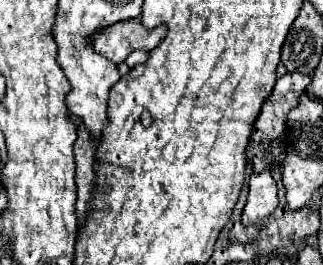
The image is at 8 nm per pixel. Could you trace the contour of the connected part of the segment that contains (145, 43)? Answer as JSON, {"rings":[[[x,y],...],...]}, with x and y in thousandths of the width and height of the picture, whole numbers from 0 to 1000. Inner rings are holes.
{"rings":[[[415,68],[390,83],[359,83],[310,113],[291,143],[279,143],[279,166],[303,204],[328,211],[353,242],[372,242],[421,181],[471,189],[477,174],[489,174],[495,151],[508,151],[508,136],[514,136],[514,98],[458,113],[433,83],[433,68]]]}

